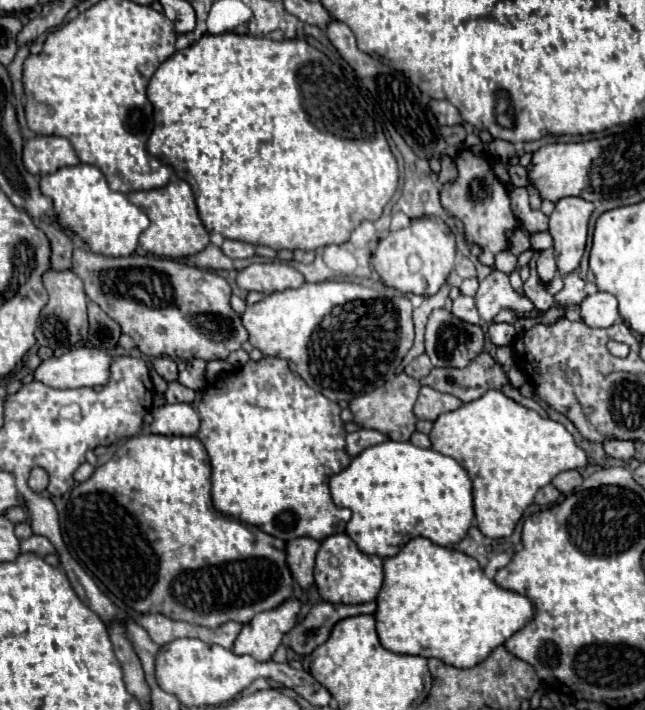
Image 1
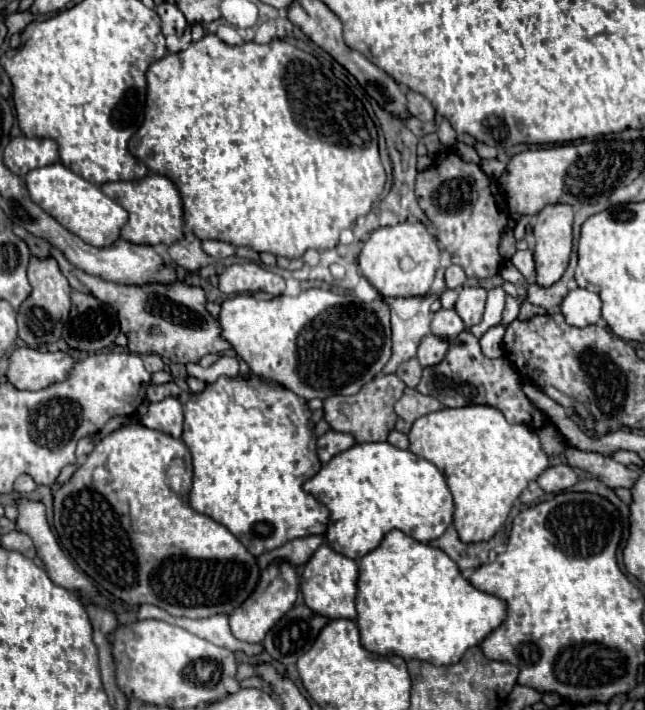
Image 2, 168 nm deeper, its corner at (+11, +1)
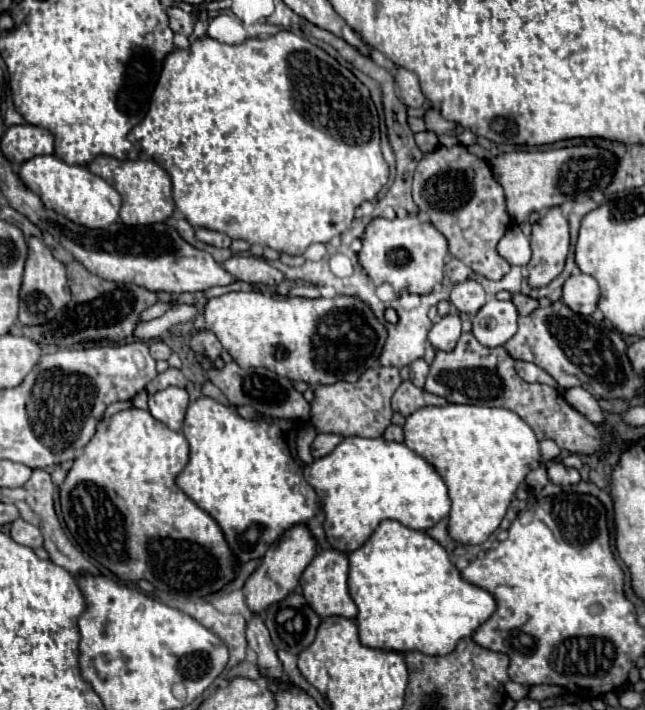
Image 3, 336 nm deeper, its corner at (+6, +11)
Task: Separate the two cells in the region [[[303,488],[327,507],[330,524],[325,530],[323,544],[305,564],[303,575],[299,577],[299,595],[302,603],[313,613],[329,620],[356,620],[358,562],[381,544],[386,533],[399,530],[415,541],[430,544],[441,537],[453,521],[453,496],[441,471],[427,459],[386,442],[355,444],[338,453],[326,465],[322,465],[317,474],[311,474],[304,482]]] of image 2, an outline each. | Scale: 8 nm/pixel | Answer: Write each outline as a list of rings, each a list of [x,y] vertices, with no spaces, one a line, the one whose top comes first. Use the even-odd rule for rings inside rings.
[[[386,442],[355,444],[338,453],[326,465],[322,465],[317,474],[311,474],[303,488],[329,510],[330,524],[325,530],[324,542],[333,551],[356,562],[376,549],[389,531],[399,530],[415,541],[430,544],[441,537],[453,521],[453,496],[441,471],[427,459]]]
[[[326,542],[318,547],[315,554],[305,564],[303,575],[299,577],[299,595],[302,603],[313,613],[327,619],[356,620],[357,612],[355,598],[357,595],[358,562],[341,553],[333,551]]]

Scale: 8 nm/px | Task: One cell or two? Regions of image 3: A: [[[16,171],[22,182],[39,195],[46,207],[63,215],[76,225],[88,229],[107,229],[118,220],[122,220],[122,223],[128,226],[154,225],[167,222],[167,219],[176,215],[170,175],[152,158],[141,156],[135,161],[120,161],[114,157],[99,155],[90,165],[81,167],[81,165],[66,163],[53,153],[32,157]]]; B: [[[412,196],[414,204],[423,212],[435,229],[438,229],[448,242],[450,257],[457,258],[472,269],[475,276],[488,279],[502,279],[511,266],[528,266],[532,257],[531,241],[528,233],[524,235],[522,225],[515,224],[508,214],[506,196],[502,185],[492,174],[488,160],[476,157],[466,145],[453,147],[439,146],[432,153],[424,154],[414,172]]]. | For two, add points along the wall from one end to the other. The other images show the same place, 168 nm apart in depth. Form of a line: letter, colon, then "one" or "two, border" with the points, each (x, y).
A: two, border (87, 167), (101, 176), (121, 196), (119, 219)
B: two, border (514, 223), (505, 231), (496, 245), (497, 251), (511, 265)

